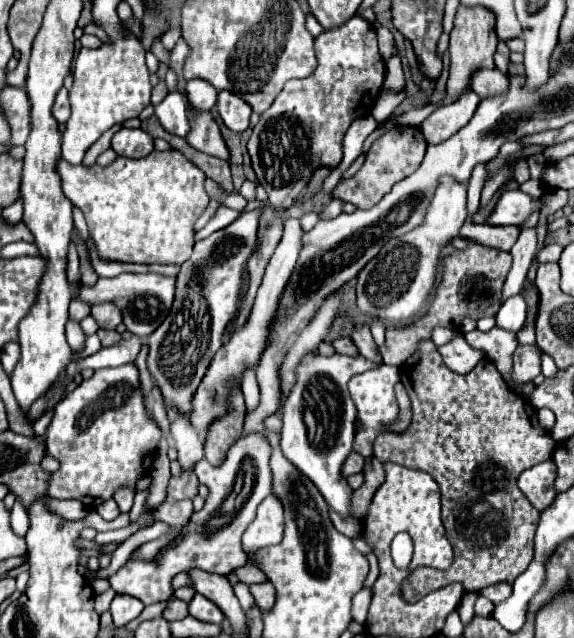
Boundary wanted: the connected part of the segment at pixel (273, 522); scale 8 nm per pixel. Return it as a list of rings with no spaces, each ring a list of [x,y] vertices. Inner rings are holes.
[[[275,496],[263,500],[257,510],[257,518],[247,526],[243,534],[243,550],[247,556],[257,558],[257,552],[265,546],[279,544],[283,540],[283,506],[275,502]]]

